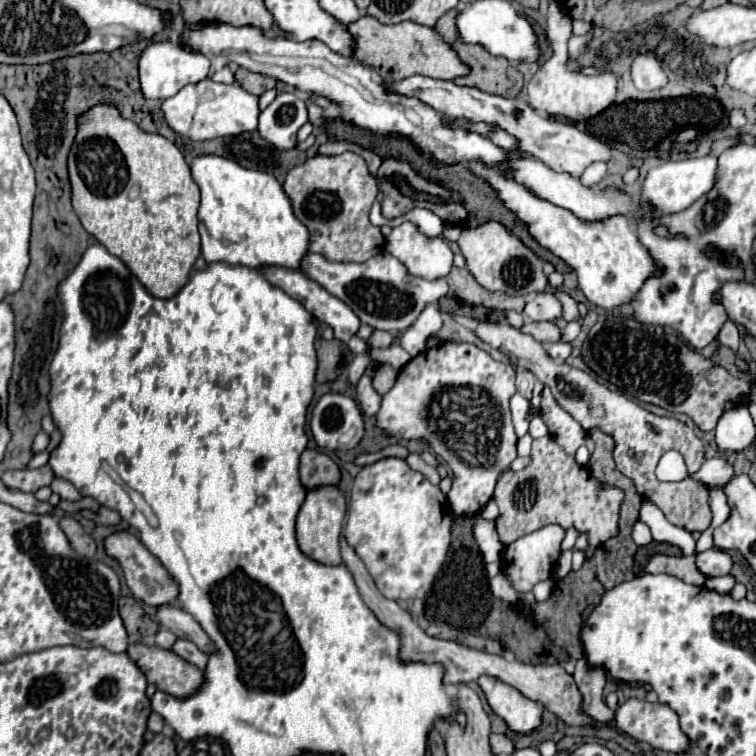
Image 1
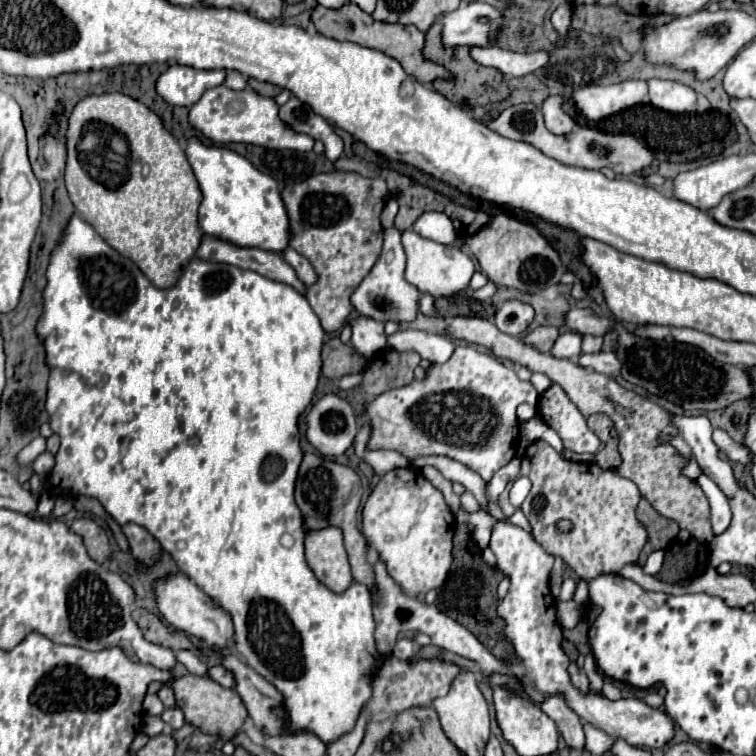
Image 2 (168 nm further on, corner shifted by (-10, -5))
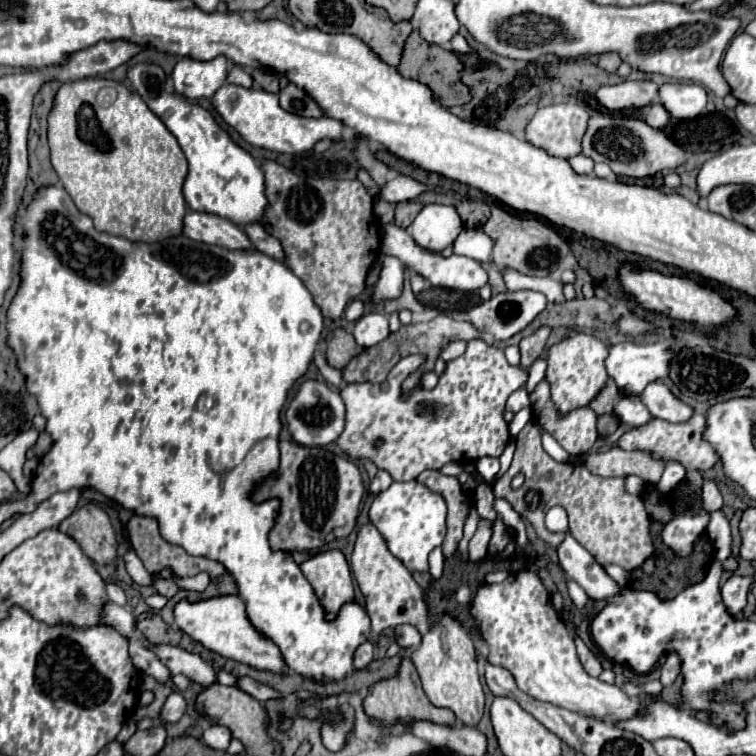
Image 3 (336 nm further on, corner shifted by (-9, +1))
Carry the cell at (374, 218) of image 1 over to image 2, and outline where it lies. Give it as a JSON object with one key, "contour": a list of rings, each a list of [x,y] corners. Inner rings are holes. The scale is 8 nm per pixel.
{"contour":[[[436,211],[420,215],[418,221],[412,225],[412,231],[416,231],[418,235],[422,235],[426,239],[444,243],[444,245],[454,243],[454,239],[456,239],[452,221],[444,213],[436,213]]]}

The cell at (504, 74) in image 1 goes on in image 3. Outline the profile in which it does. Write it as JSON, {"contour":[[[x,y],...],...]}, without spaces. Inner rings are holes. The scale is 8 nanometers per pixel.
{"contour":[[[415,29],[405,45],[403,45],[403,55],[401,55],[401,63],[397,65],[397,71],[407,77],[407,79],[415,79],[423,85],[427,85],[431,91],[433,91],[433,97],[443,105],[443,107],[453,107],[453,105],[465,105],[471,95],[467,91],[465,85],[461,85],[459,81],[459,75],[461,75],[461,69],[463,65],[459,63],[457,55],[449,49],[443,49],[439,45],[427,45],[427,41],[423,41],[419,37],[419,31]]]}

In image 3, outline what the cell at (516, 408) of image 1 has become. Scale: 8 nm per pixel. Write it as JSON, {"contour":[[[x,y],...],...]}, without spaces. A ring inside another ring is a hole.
{"contour":[[[517,389],[515,393],[511,393],[511,397],[507,399],[507,411],[517,413],[519,409],[529,407],[529,395],[525,389]]]}

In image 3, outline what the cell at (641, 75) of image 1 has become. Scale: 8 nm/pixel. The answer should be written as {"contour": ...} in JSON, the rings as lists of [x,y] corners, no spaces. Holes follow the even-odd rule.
{"contour":[[[667,83],[661,85],[659,97],[675,119],[695,119],[707,105],[707,93],[695,83]]]}

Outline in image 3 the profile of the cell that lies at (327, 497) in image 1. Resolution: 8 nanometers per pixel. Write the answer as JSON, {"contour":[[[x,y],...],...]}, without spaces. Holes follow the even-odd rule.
{"contour":[[[327,551],[315,555],[301,565],[301,571],[311,583],[315,595],[319,597],[327,621],[333,621],[339,609],[345,603],[353,601],[353,579],[347,559],[341,551]]]}

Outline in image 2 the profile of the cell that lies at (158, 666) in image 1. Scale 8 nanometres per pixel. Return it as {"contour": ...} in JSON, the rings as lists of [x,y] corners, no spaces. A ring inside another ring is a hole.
{"contour":[[[186,673],[182,677],[174,677],[172,681],[164,683],[174,691],[178,707],[184,711],[184,717],[188,723],[200,727],[204,733],[214,733],[220,735],[224,741],[236,735],[236,731],[242,727],[246,719],[246,707],[240,703],[240,697],[236,695],[234,689],[226,689],[212,681],[210,677],[198,677],[192,673]]]}

